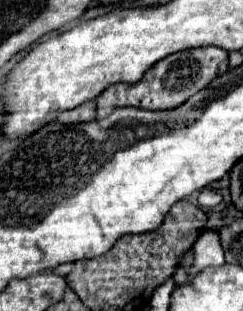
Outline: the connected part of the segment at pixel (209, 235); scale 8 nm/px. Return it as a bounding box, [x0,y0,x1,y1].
[194,230,225,267]

